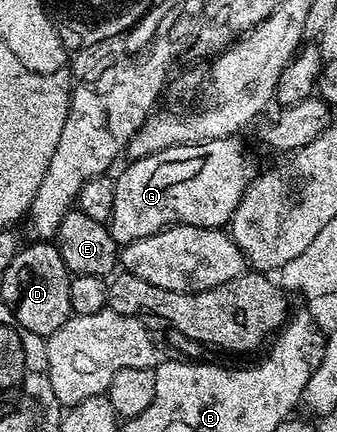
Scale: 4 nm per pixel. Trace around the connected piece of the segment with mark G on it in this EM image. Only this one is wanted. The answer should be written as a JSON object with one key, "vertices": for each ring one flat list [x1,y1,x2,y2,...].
{"vertices":[[236,136,207,140,201,144,176,144,143,156,141,160,132,160,129,165,121,176,115,177,114,210,110,221,111,234,120,246,158,234,163,228,172,228,175,224,223,229,238,210,248,185,258,175,251,158,244,153,243,142]]}

